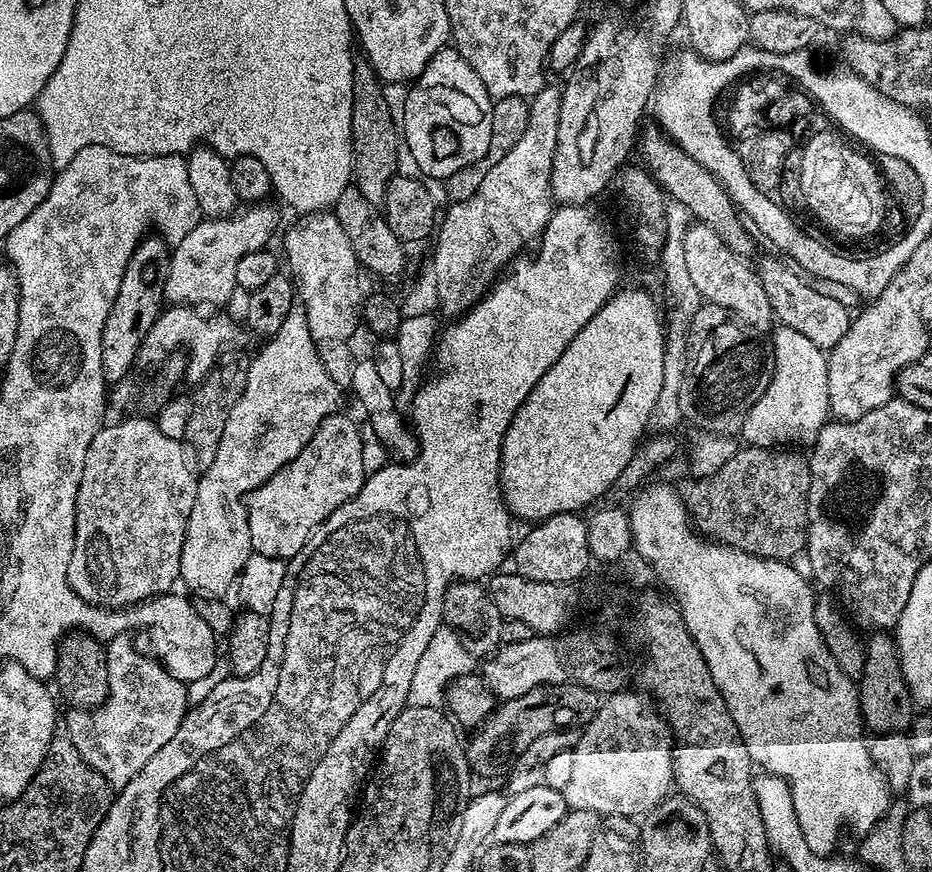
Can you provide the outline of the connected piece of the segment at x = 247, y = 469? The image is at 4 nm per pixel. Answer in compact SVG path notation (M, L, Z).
M294 310L286 314L286 322L282 322L282 330L278 334L267 337L263 341L264 349L252 356L245 389L234 405L226 428L218 445L217 458L210 467L199 473L196 485L198 494L194 498L194 510L190 510L190 522L186 526L186 542L182 542L182 562L180 563L180 580L188 588L200 592L204 598L220 598L237 583L240 572L254 549L250 542L250 526L248 525L248 509L246 497L255 488L262 486L278 470L282 470L314 438L322 421L337 411L340 404L341 385L326 374L326 366L320 361L320 349L312 340L307 326L307 314L303 310Z

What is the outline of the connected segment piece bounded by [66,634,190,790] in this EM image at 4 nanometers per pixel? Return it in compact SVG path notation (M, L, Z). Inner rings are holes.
M125 634L107 641L106 651L109 668L109 692L104 702L96 708L75 709L69 711L68 725L66 731L68 737L78 746L78 754L86 758L86 762L106 782L112 785L113 789L124 788L174 734L178 734L178 726L182 726L185 716L190 711L190 701L188 699L188 685L184 681L174 678L159 660L151 655L143 654L136 649L136 644L131 635Z

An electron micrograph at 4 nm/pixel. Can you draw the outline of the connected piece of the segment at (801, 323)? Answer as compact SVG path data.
M780 258L764 260L758 264L758 275L762 290L766 290L766 298L770 298L772 315L783 327L798 330L798 334L810 338L814 346L825 350L831 350L835 344L842 342L842 334L846 334L850 323L847 307L826 298L825 295L815 293L813 287L808 286L802 276L794 274L794 271L784 266Z

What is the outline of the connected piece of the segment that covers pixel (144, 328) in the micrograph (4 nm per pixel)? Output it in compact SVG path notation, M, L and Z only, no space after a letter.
M154 234L147 235L140 241L134 254L131 255L130 262L127 263L118 297L114 298L114 305L110 308L102 326L103 374L107 383L118 384L124 381L122 379L127 376L133 364L135 366L137 363L140 344L145 334L163 311L164 282L160 279L157 264L158 260L165 259L167 248L161 237Z

